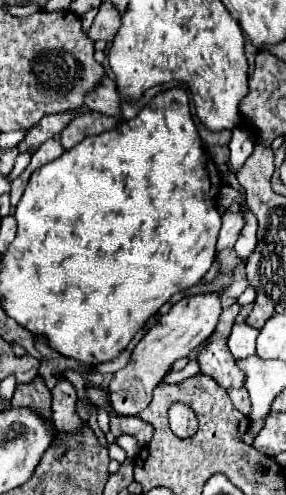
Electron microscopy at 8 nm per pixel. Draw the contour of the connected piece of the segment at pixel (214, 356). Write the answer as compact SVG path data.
M235 303L222 310L216 332L210 336L206 346L198 352L200 370L204 374L212 376L214 380L218 380L218 384L222 384L222 388L242 388L244 386L244 376L238 370L236 360L228 350L230 330L234 326L240 308L241 306Z

